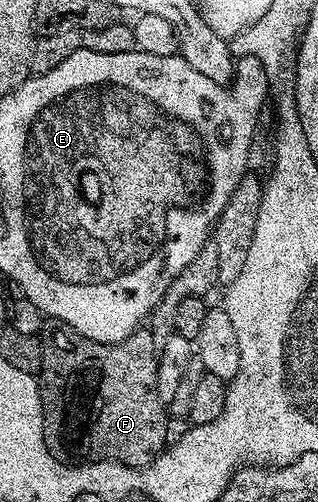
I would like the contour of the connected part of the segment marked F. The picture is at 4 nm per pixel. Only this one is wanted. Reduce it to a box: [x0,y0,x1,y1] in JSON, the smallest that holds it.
[39,319,170,469]

